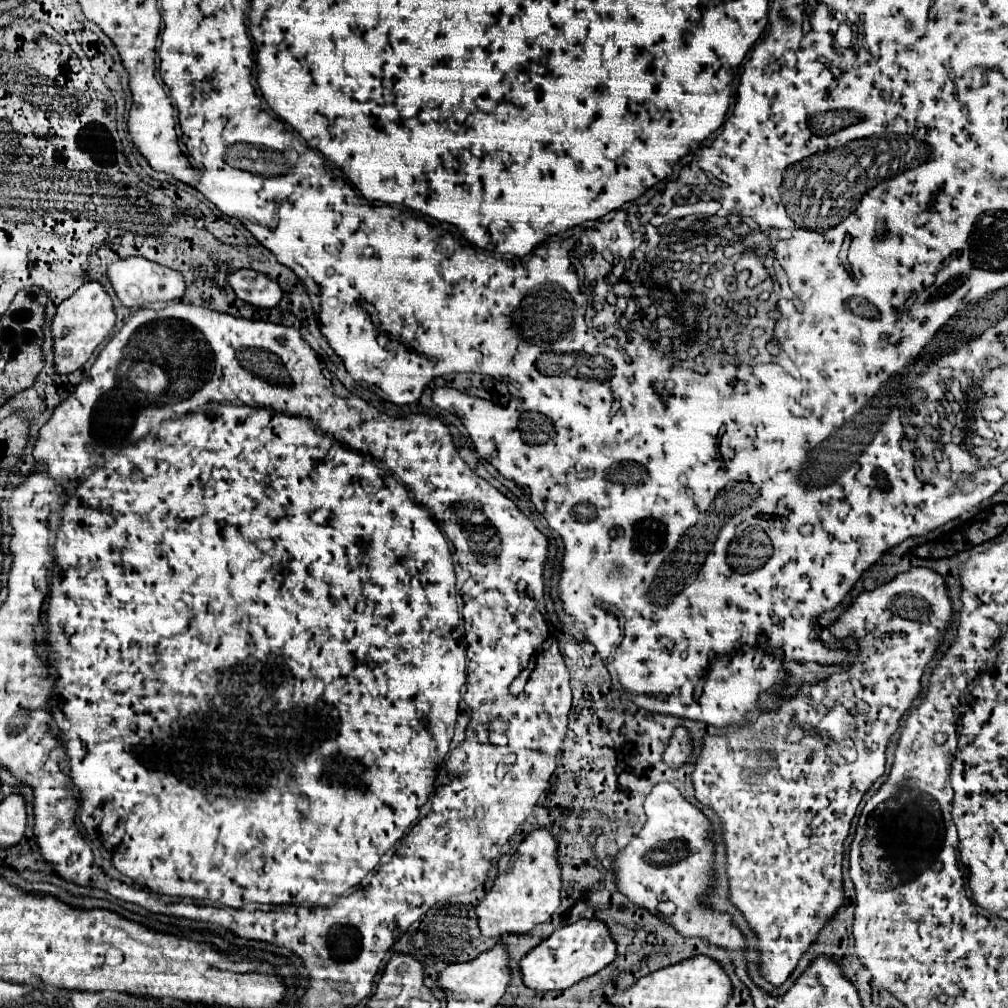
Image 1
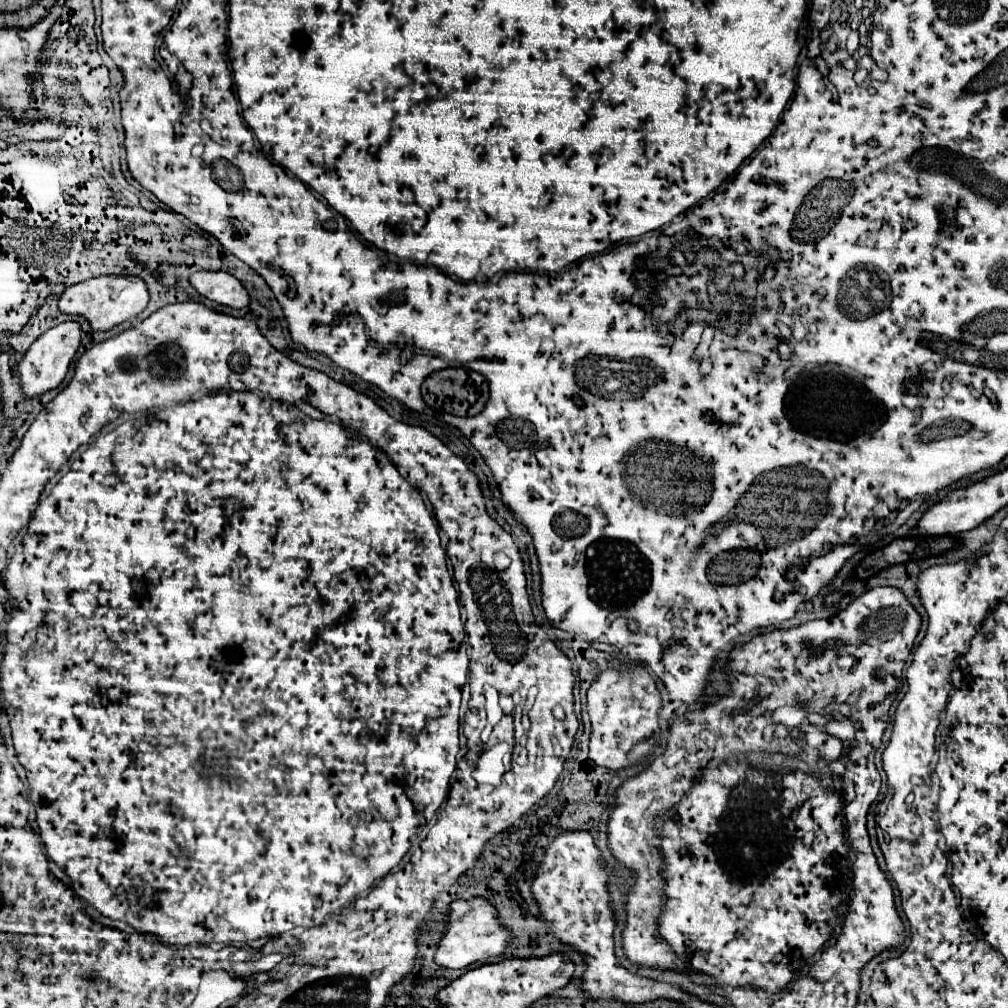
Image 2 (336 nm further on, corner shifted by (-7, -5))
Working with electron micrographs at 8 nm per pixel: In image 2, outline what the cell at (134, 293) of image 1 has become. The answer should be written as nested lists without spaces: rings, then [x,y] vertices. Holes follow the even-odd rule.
[[[100,275],[100,277],[92,277],[88,281],[66,287],[58,301],[58,307],[60,311],[68,315],[86,317],[94,331],[108,331],[122,321],[134,319],[138,313],[146,309],[148,301],[150,301],[150,291],[142,277],[138,275],[126,275],[126,277],[124,275]]]

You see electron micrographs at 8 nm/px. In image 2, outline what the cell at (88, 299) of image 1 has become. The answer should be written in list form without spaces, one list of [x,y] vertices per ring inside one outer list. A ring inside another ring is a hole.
[[[64,321],[64,323],[48,329],[46,333],[42,333],[42,337],[38,337],[30,345],[28,353],[18,363],[18,371],[22,377],[22,389],[24,389],[26,397],[36,397],[36,395],[42,395],[50,389],[56,389],[66,379],[70,363],[74,361],[76,351],[80,347],[80,341],[82,341],[80,323],[78,321]]]

